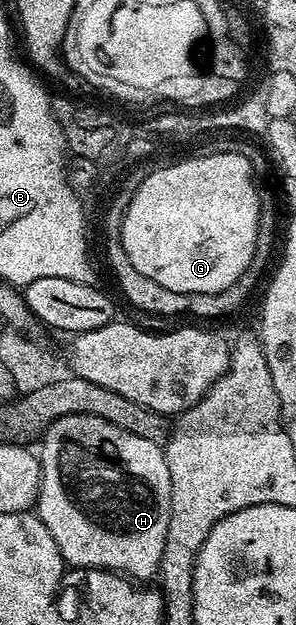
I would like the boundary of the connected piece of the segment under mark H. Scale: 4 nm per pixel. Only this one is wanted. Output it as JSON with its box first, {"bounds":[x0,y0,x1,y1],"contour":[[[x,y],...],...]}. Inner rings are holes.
{"bounds":[36,415,172,583],"contour":[[[64,415],[64,419],[56,419],[56,423],[52,423],[52,427],[48,427],[42,434],[41,445],[42,486],[38,489],[36,512],[44,527],[48,527],[48,535],[56,539],[56,547],[60,551],[63,562],[67,566],[75,565],[80,571],[104,569],[125,575],[138,583],[153,582],[157,578],[160,559],[164,555],[164,539],[168,535],[168,515],[172,499],[172,479],[168,475],[168,463],[163,446],[152,439],[140,439],[140,435],[132,435],[116,427],[116,423],[108,423],[108,419],[96,419],[96,415]]]}

